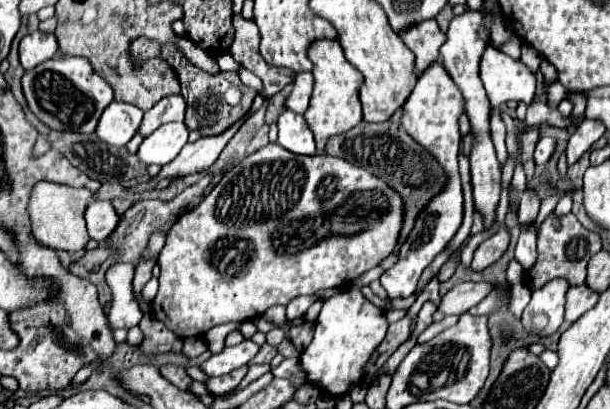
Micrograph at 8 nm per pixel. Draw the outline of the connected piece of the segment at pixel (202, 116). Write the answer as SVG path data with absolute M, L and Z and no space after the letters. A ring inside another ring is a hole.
M142 36L142 38L136 38L136 40L134 40L134 44L130 46L130 52L132 52L134 62L144 62L144 60L152 58L152 52L160 52L160 58L164 58L164 60L176 70L176 74L178 74L178 78L180 78L180 84L182 84L182 96L186 98L186 104L188 104L188 108L186 108L186 120L184 120L184 122L186 122L186 126L188 126L190 130L200 130L202 136L212 136L212 134L224 132L224 130L226 130L228 126L232 126L236 120L244 118L246 112L248 112L250 106L252 106L254 96L258 94L256 90L244 86L244 84L240 82L240 78L238 78L236 72L208 74L208 72L200 70L198 66L190 64L190 62L184 58L182 50L180 50L178 46L174 46L174 44L160 44L160 42L156 42L156 40L150 40L150 38L144 38L144 36ZM232 86L240 88L240 92L242 92L242 100L240 100L236 106L230 106L230 104L224 100L226 90L232 88Z

